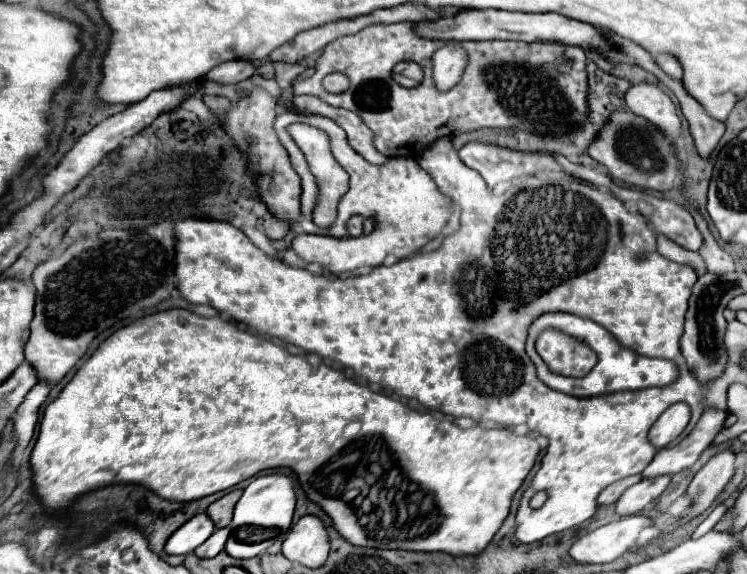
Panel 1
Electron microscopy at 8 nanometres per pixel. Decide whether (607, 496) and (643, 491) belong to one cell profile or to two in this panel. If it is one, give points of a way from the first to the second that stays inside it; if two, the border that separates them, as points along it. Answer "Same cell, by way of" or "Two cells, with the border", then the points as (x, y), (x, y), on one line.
Two cells, with the border (615, 504), (620, 499), (620, 496), (630, 486), (637, 484), (638, 482), (640, 482), (640, 480), (643, 479)

